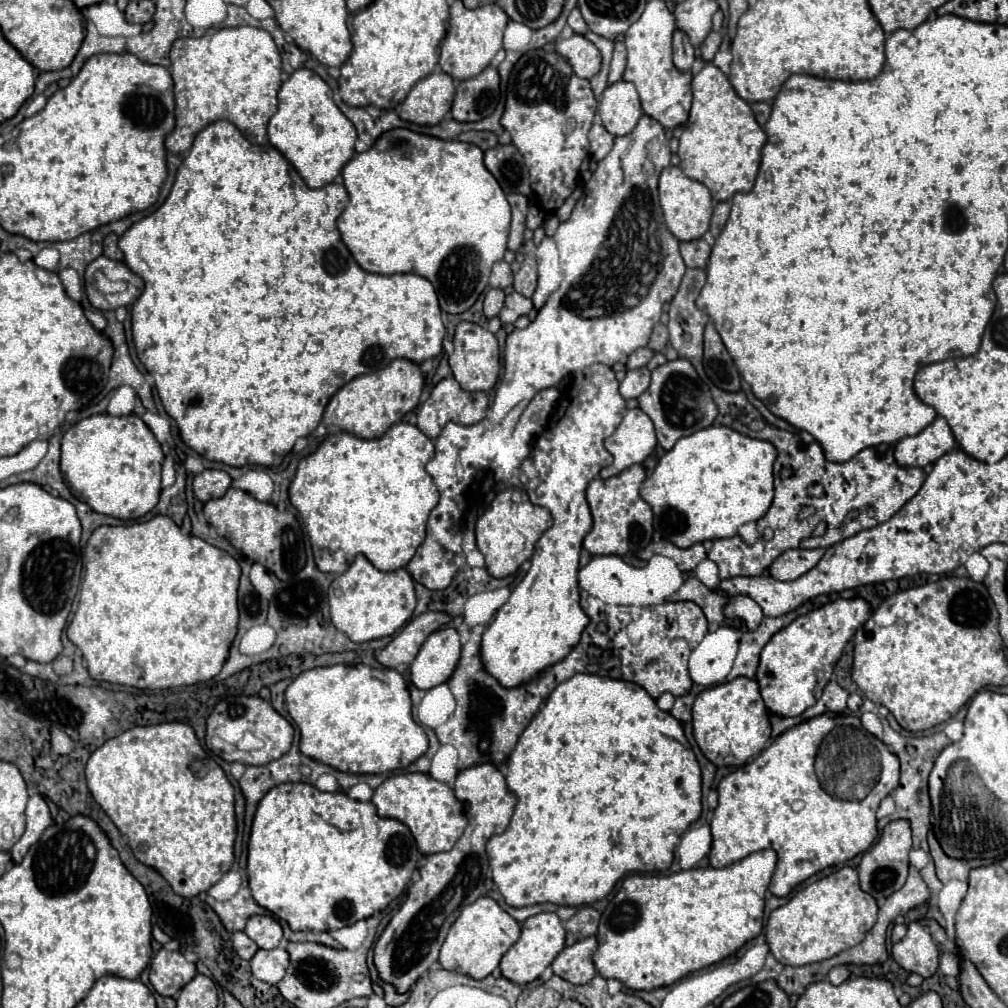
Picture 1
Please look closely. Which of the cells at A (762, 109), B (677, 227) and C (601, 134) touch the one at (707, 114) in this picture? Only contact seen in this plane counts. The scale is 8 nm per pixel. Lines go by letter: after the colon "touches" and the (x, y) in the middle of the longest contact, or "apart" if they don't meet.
A: touches (754, 116)
B: touches (698, 181)
C: apart

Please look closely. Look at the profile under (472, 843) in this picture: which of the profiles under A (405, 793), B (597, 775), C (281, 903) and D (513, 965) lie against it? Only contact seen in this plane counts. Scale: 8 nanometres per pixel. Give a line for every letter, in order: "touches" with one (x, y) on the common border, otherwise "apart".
A: touches (463, 829)
B: touches (506, 826)
C: touches (412, 880)
D: apart

